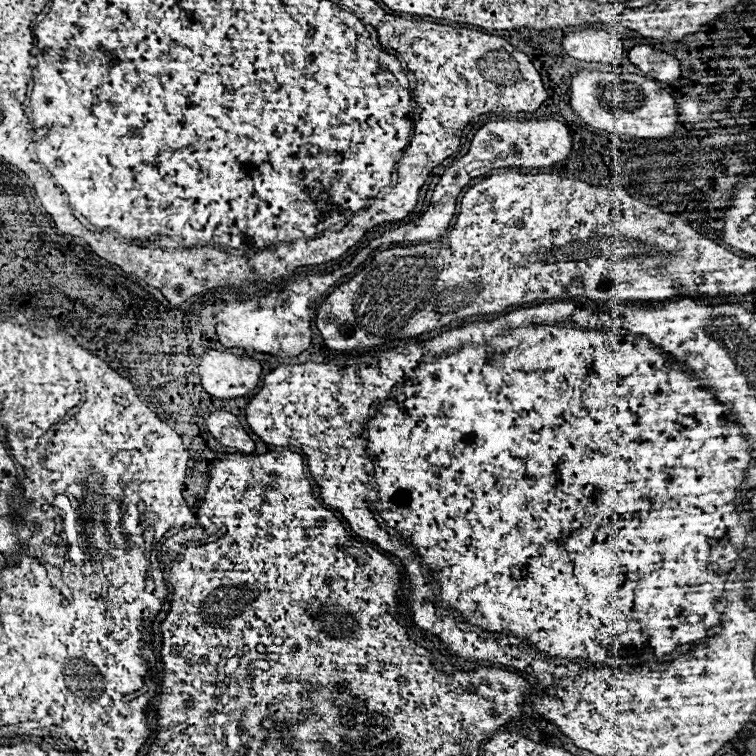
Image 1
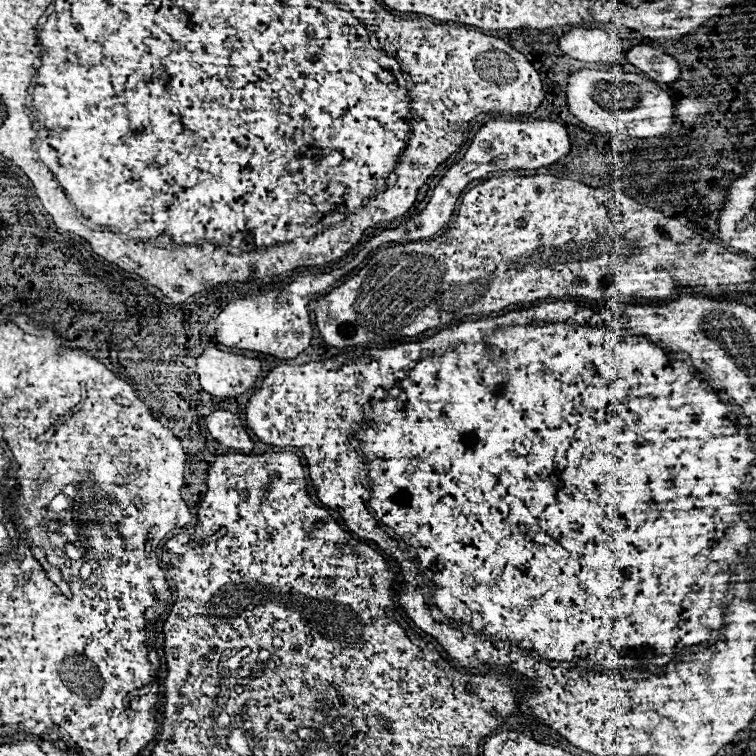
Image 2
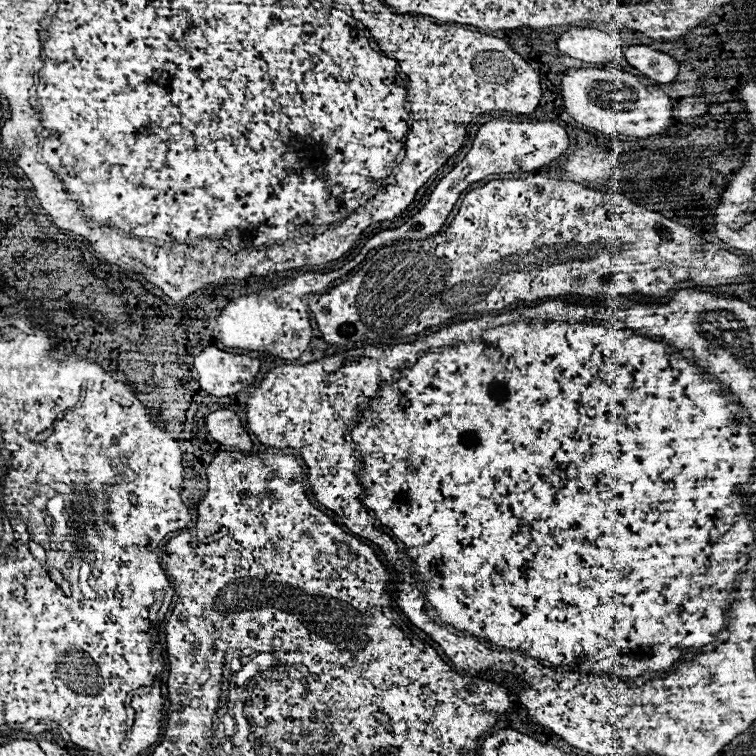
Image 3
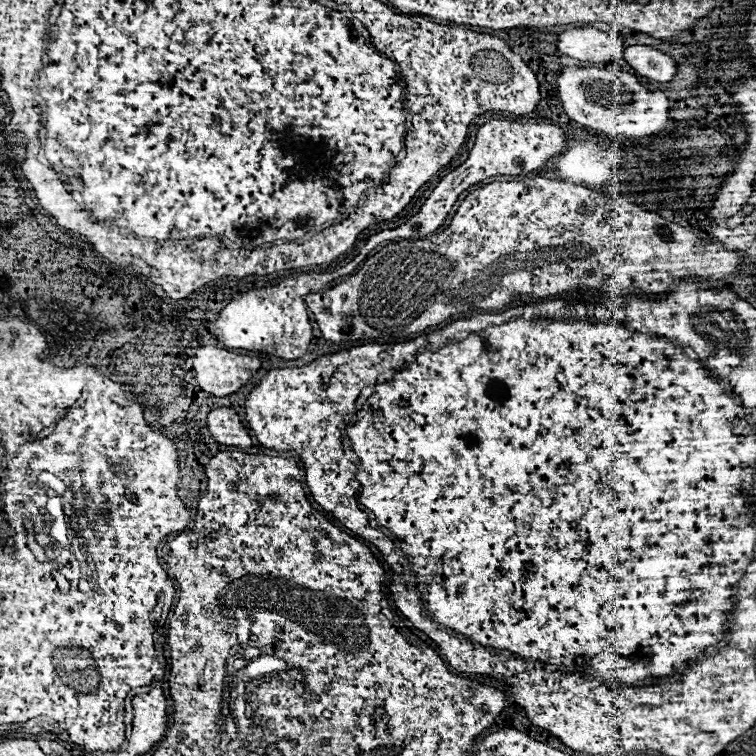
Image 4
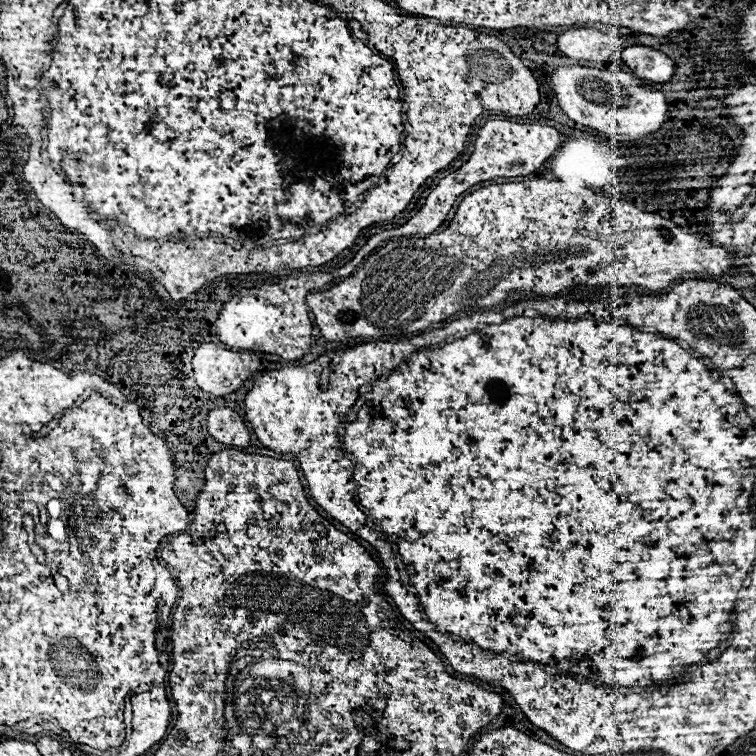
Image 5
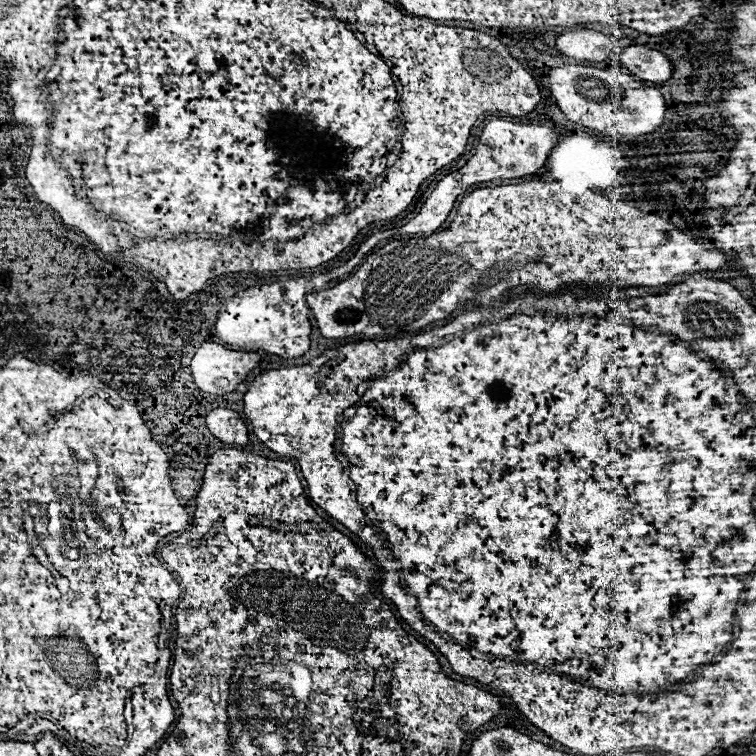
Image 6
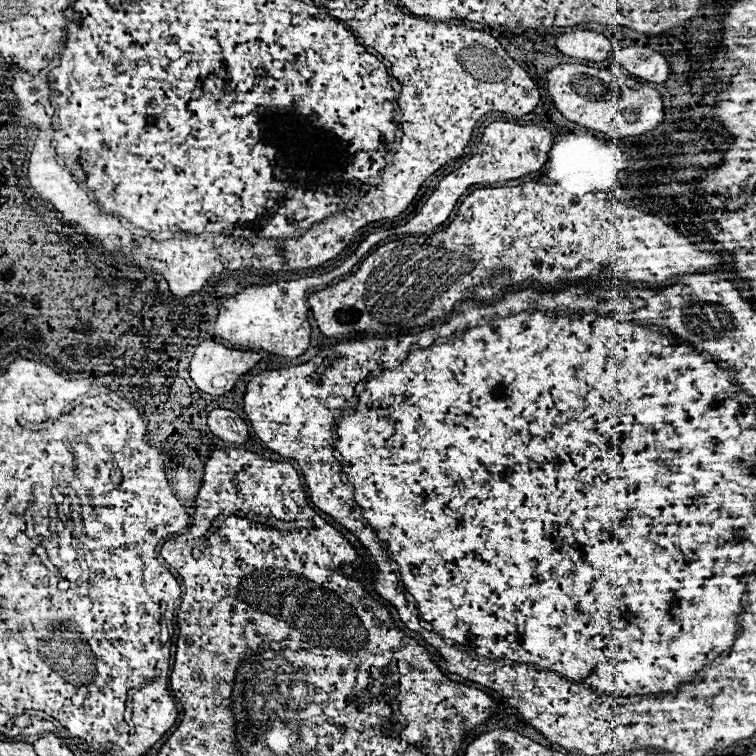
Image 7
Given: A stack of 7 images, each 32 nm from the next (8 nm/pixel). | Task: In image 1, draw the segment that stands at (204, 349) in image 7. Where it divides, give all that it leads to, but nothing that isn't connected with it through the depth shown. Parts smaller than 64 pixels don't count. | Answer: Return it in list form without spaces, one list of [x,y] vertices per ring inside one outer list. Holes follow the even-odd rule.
[[[206,350],[198,360],[202,388],[216,398],[238,398],[256,388],[262,366],[254,358],[244,358],[220,350]]]

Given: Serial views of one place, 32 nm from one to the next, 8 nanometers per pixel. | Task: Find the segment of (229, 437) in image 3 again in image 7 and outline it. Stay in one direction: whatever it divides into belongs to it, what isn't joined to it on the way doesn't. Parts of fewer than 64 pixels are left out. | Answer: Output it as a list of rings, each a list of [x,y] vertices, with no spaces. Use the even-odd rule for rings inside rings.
[[[226,408],[212,410],[208,416],[208,426],[210,426],[212,434],[224,442],[244,444],[248,440],[246,422],[232,410],[226,410]]]

